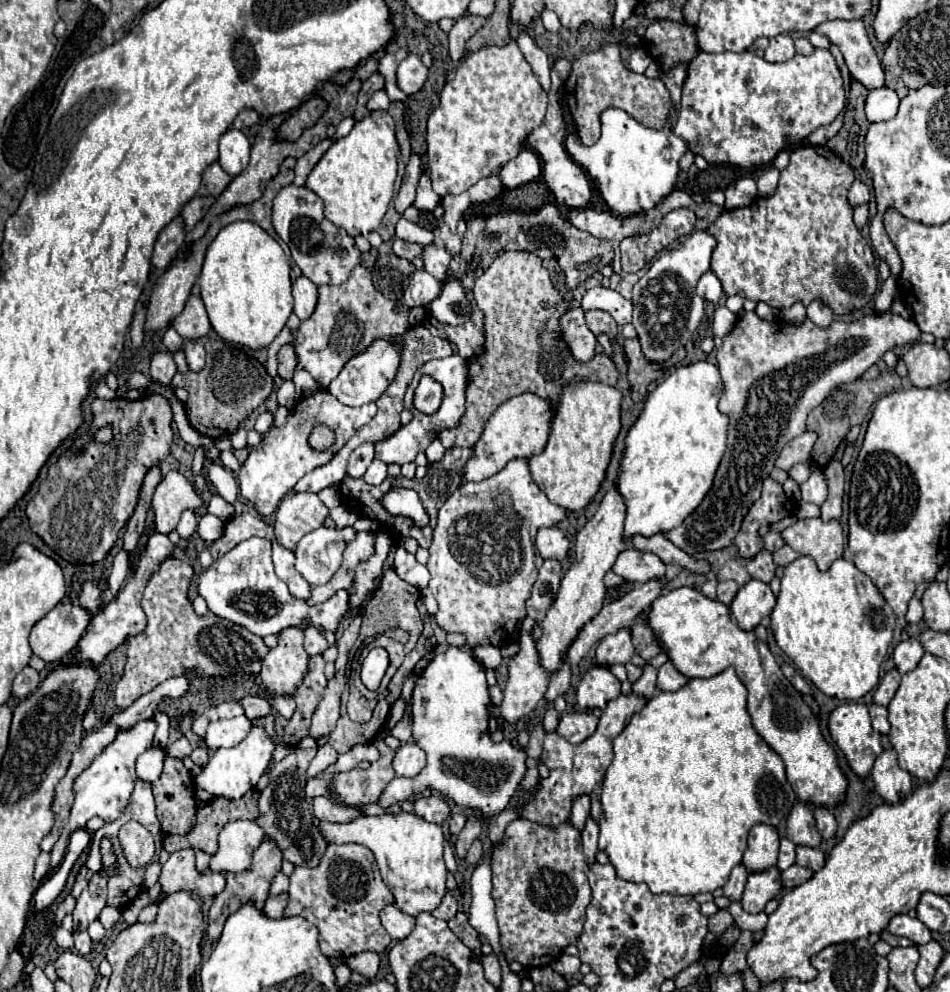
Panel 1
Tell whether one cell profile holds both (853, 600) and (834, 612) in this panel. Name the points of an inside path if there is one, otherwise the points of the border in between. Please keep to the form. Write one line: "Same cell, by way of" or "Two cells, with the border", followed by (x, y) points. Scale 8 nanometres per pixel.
Same cell, by way of (841, 606)

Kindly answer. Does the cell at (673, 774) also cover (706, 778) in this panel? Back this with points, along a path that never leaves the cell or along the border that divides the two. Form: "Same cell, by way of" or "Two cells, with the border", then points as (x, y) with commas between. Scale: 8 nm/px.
Same cell, by way of (690, 778)

